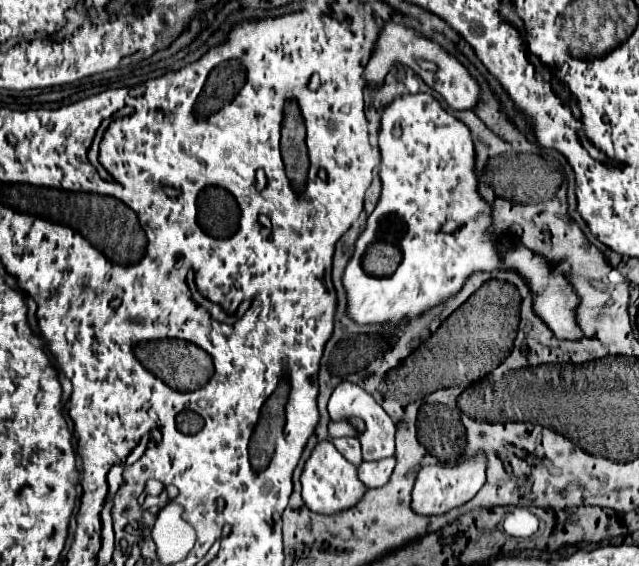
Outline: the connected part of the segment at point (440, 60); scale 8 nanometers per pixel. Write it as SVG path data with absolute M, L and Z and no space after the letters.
M388 20L388 22L384 22L382 32L372 48L370 62L364 70L364 82L368 86L380 86L380 82L384 82L384 76L388 74L388 70L394 66L412 68L454 110L472 110L480 102L480 84L476 82L474 76L470 76L468 68L456 56L450 56L438 42L424 38L414 28L408 28L398 22Z

